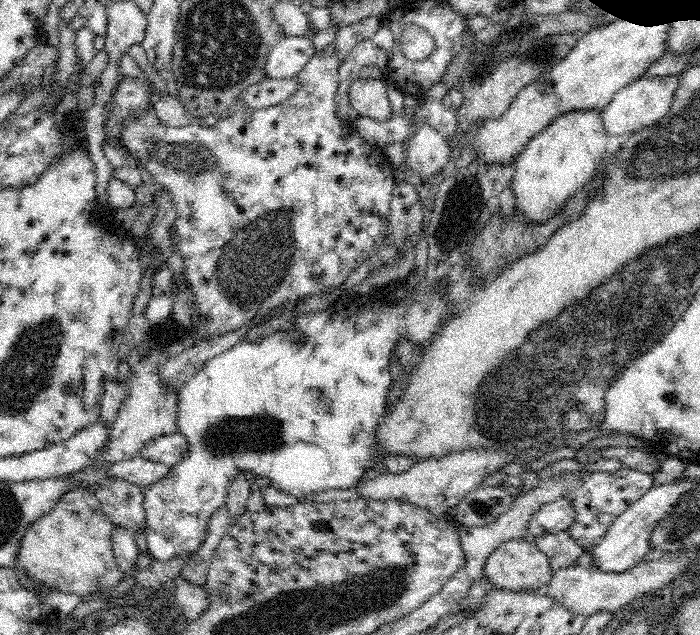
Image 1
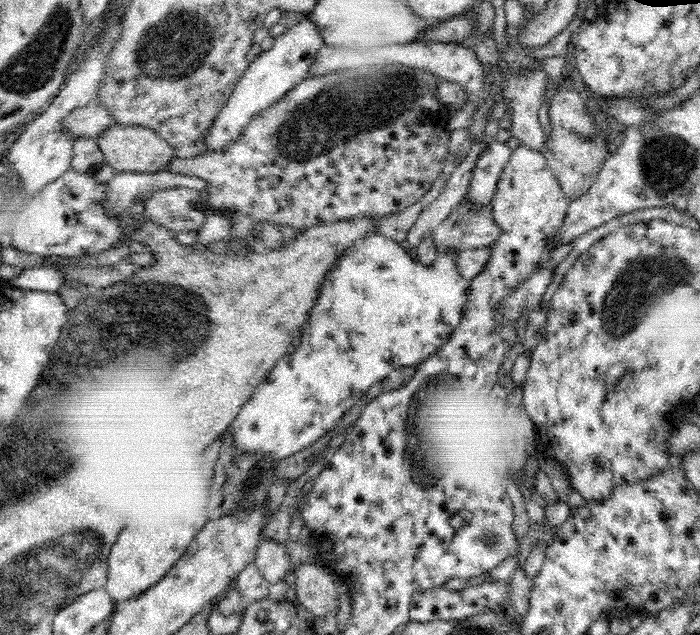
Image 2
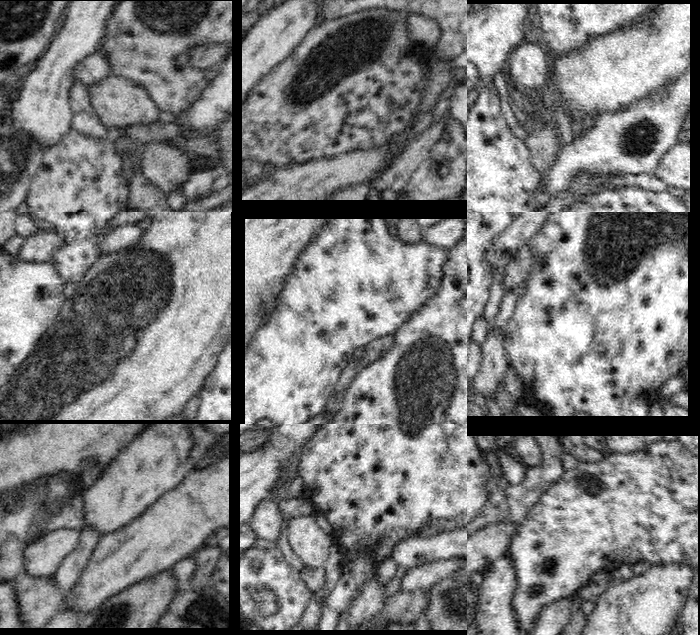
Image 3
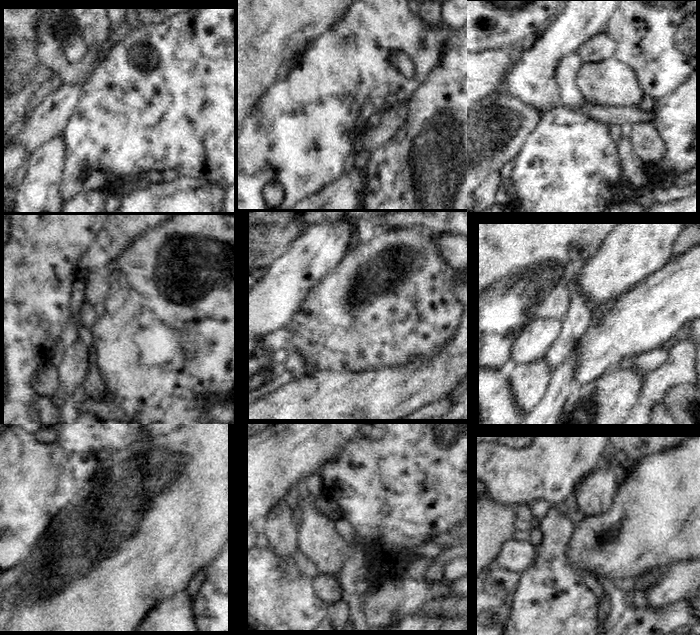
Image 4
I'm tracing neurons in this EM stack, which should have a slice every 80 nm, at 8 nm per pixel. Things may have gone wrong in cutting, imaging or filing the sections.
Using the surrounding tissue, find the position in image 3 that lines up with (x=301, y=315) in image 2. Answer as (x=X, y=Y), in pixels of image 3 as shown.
(x=272, y=282)

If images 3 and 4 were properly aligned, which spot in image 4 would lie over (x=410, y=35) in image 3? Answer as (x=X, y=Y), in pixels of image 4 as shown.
(x=460, y=262)

